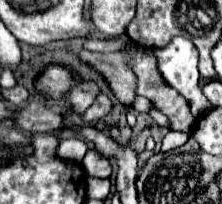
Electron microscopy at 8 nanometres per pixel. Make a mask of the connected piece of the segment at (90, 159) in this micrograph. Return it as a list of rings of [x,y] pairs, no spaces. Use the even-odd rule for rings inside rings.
[[[90,149],[90,151],[84,155],[82,165],[86,167],[86,173],[92,175],[92,177],[110,177],[110,173],[112,173],[110,157],[100,155],[96,149]]]

